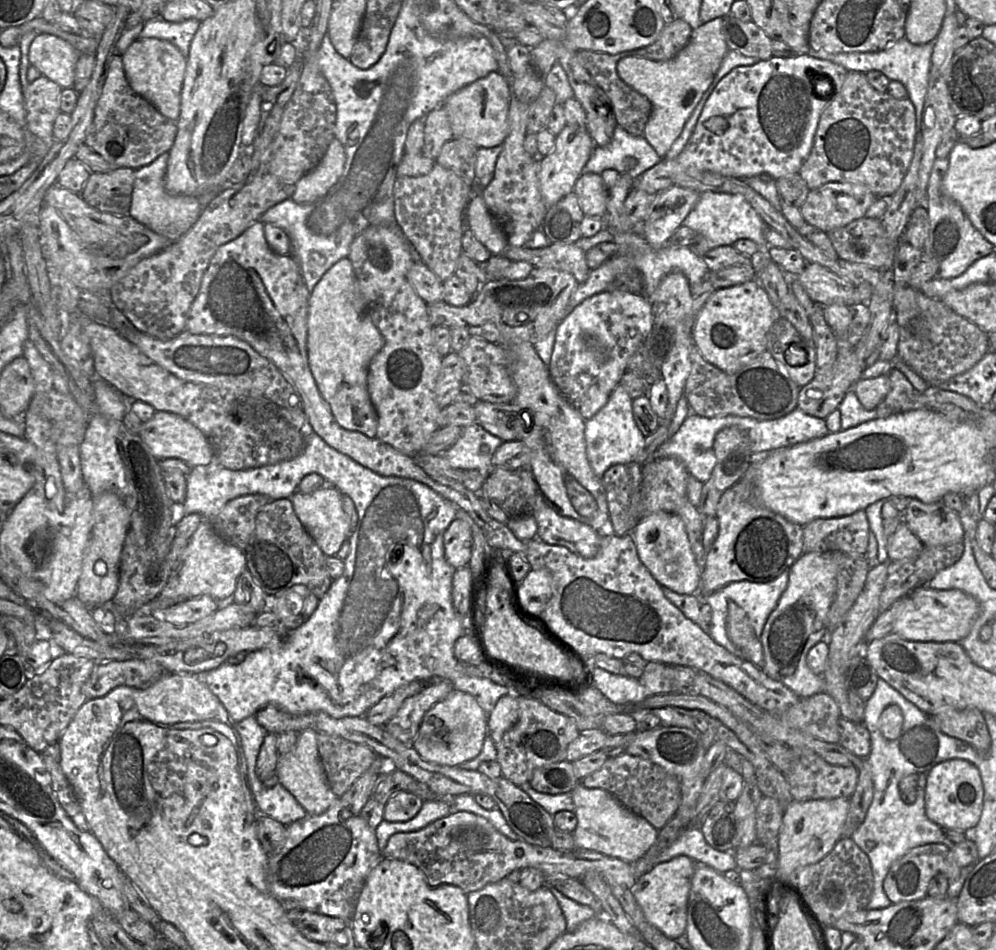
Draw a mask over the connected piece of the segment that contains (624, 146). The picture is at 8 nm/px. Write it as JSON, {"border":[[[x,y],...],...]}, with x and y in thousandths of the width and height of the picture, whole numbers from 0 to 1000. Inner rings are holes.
{"border":[[[619,132],[611,152],[596,155],[585,182],[603,183],[608,178],[617,178],[622,183],[631,181],[638,188],[664,168],[647,143],[637,144]],[[629,165],[640,167],[635,179],[630,180],[627,174]]]}

